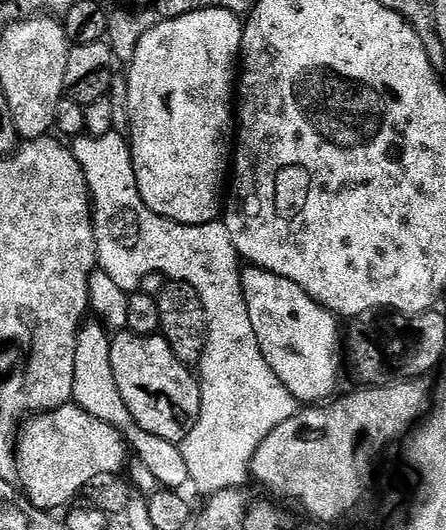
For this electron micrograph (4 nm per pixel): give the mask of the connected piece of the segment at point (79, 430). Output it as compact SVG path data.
M71 402L62 408L54 408L50 412L37 413L23 423L18 433L18 484L24 495L36 507L47 510L58 510L65 504L75 503L77 497L92 478L100 474L121 473L128 463L128 445L121 433L108 422L100 422L100 418L92 418L83 408Z

